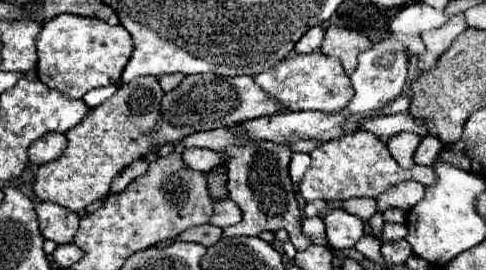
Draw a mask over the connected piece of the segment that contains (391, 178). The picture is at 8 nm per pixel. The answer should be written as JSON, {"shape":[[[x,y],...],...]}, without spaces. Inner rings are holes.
{"shape":[[[352,132],[344,134],[338,140],[322,142],[316,150],[310,152],[312,156],[312,166],[300,180],[298,188],[300,194],[304,196],[306,202],[312,202],[316,198],[320,200],[348,200],[356,196],[366,196],[366,198],[378,198],[384,190],[388,190],[394,184],[400,184],[404,180],[416,180],[422,182],[424,186],[430,186],[436,182],[436,174],[432,166],[414,166],[412,170],[404,170],[396,164],[396,160],[390,156],[386,144],[378,140],[370,132]]]}

